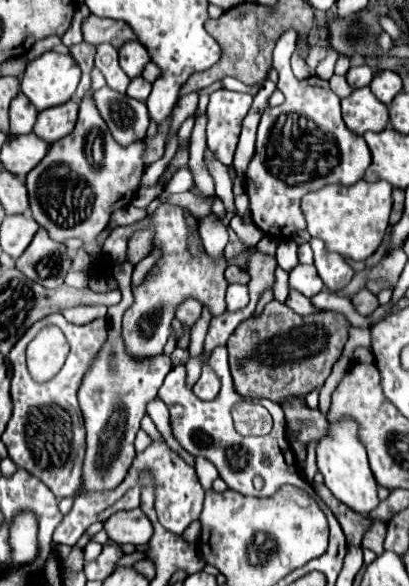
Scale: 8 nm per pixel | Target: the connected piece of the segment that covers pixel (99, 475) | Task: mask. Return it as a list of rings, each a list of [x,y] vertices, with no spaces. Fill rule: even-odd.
[[[105,340],[101,352],[97,352],[93,364],[85,372],[77,392],[87,430],[83,492],[111,490],[121,484],[135,456],[133,440],[139,430],[139,422],[145,416],[145,406],[157,396],[157,390],[171,368],[171,358],[165,354],[151,356],[149,360],[137,360],[125,352],[123,340]]]

